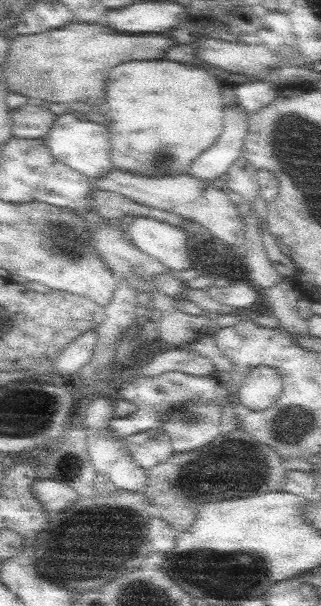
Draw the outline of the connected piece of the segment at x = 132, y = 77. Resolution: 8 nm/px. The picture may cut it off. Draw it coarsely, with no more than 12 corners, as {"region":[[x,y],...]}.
{"region":[[166,58],[106,77],[116,169],[187,173],[223,132],[216,75]]}

